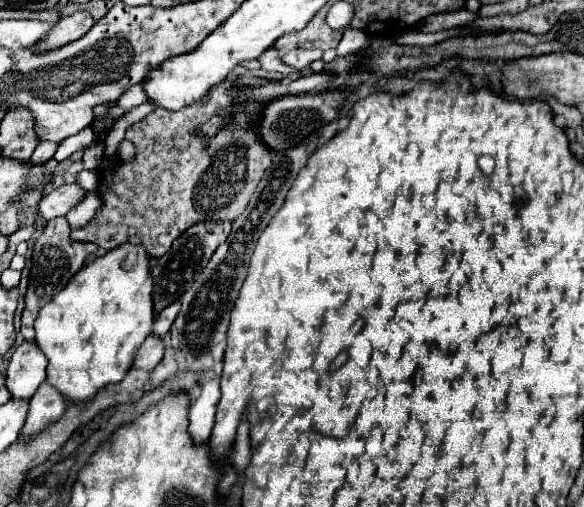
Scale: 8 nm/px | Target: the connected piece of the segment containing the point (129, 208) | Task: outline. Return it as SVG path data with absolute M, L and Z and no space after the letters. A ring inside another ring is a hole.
M298 80L290 84L276 82L274 94L268 100L250 100L242 94L232 96L230 84L216 86L202 100L182 110L170 112L156 108L144 120L132 124L126 130L126 140L136 148L132 160L104 158L110 168L100 164L98 172L98 194L102 208L82 228L72 230L72 240L94 242L104 250L112 250L124 242L140 244L150 256L158 258L172 242L196 222L204 220L234 220L244 212L260 176L272 162L272 148L268 148L260 136L258 124L266 104L278 96L302 94ZM216 112L228 112L220 132L208 142L204 136L196 136L196 128L208 122Z

